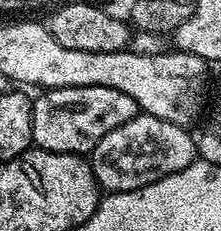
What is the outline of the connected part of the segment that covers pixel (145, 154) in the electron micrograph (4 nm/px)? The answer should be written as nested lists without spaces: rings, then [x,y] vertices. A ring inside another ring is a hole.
[[[139,113],[132,121],[120,125],[120,129],[112,129],[112,133],[105,135],[88,156],[99,188],[106,193],[134,191],[172,173],[180,173],[180,169],[196,159],[196,139],[190,134],[187,128],[145,113]]]

